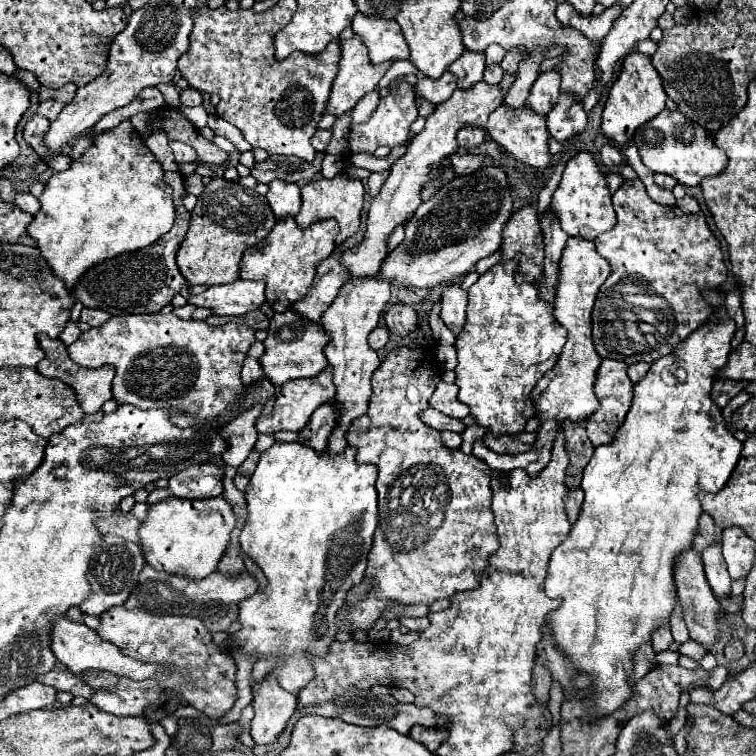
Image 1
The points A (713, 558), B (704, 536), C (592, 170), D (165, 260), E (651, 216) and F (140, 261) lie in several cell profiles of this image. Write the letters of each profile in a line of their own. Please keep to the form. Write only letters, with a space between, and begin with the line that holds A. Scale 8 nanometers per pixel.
A
B
C
D F
E

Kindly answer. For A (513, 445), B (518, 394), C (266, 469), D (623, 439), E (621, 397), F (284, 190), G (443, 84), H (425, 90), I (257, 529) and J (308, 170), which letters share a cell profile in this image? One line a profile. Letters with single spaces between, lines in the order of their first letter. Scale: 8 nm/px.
A
B
C I
D
E
F
G H
J

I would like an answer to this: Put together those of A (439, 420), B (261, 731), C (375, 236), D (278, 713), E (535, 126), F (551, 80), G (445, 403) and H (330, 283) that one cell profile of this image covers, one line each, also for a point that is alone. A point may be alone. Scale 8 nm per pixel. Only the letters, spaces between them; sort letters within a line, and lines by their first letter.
A
B D
C
E
F
G
H

